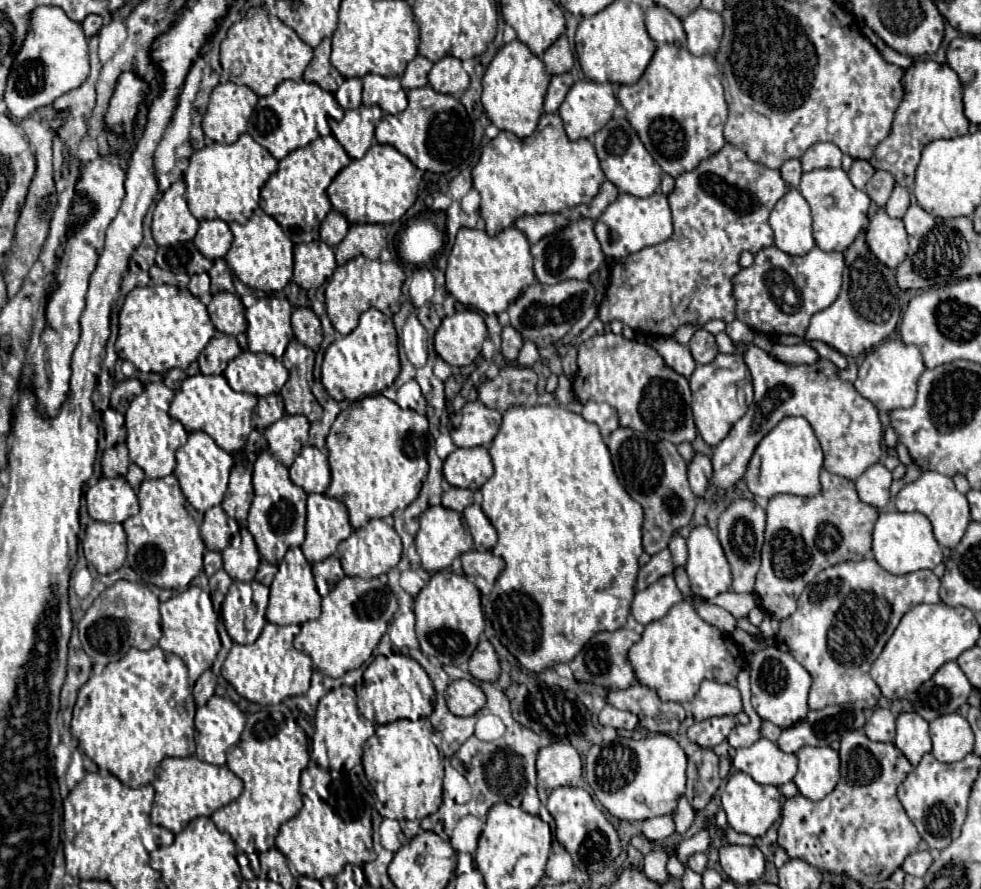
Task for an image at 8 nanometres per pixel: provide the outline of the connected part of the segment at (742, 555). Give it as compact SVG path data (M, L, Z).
M737 500L733 502L721 516L719 516L719 542L731 566L731 588L729 592L735 594L753 594L755 592L755 576L761 564L761 548L763 548L763 532L765 532L765 510L751 500Z

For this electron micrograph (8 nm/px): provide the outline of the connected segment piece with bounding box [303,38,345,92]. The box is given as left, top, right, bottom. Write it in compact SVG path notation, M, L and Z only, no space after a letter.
M325 38L315 48L315 56L313 56L311 64L307 66L307 70L303 74L303 80L319 84L327 92L335 92L343 84L345 78L331 66L329 56L331 56L331 38Z

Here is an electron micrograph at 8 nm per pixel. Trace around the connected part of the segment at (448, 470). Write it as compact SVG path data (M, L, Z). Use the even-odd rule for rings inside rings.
M457 448L443 464L443 476L451 486L481 490L493 476L493 462L487 448Z

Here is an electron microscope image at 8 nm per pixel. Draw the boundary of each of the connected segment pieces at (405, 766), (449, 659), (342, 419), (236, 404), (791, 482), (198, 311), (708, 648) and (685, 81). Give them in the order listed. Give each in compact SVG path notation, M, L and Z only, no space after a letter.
M397 720L377 726L375 736L367 740L363 751L363 768L379 803L374 807L383 818L423 820L441 806L443 764L437 746L425 732L422 720Z
M449 570L437 572L425 584L425 588L415 598L417 616L417 640L421 650L429 658L437 658L441 664L461 666L473 654L479 636L483 632L483 610L481 594L469 578L453 574Z
M381 394L367 396L341 410L327 436L331 466L327 496L347 506L355 530L363 528L371 518L385 518L405 510L417 498L429 470L427 432L425 416L403 410Z
M197 374L183 380L181 388L175 392L169 414L171 418L179 420L187 432L203 430L217 442L217 446L221 446L227 452L235 452L245 446L247 436L253 430L251 416L255 404L257 404L257 396L231 390L231 386L223 376Z
M783 418L757 446L745 474L749 490L759 498L773 498L777 494L795 494L803 498L817 496L821 492L821 474L823 468L823 450L819 440L805 418Z
M143 286L127 294L119 312L119 336L115 350L121 360L129 360L141 372L163 374L171 368L187 370L197 360L199 352L213 338L213 324L207 314L207 306L189 290L177 286Z
M689 602L675 604L663 618L647 624L641 640L631 646L629 660L635 670L635 678L643 686L655 690L661 700L681 704L693 700L703 680L729 684L745 666L745 658L739 648L735 648L719 628L701 620Z
M659 46L645 74L635 84L621 86L617 98L643 146L661 170L673 178L693 170L725 144L723 126L727 120L727 104L721 74L715 58L709 54L693 56L687 48Z

